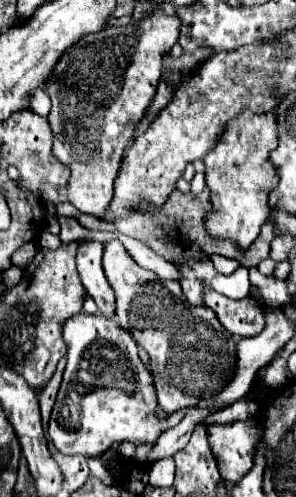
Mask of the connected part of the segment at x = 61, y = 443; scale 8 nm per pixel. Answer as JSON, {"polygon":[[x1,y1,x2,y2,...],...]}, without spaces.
{"polygon":[[80,312,72,318,66,320,64,324,64,342,68,346,66,354,66,370,64,370,64,380,58,390,56,406,52,410,50,418,50,430,48,436,54,442,54,446,62,454,82,454,82,456,98,456,104,450,110,448,114,442,156,442,162,430,175,427,179,424,186,413,192,408,207,409,214,412,214,404,211,399,200,400,194,407,186,407,176,414,172,414,166,420,154,418,152,410,156,408,156,398,154,398,154,386,152,386,152,374,146,370,146,366,138,358,138,346,134,338,118,322,108,322,104,316,98,314,86,314]]}

